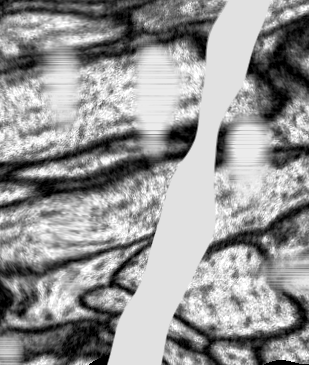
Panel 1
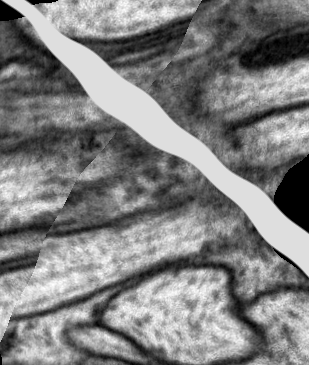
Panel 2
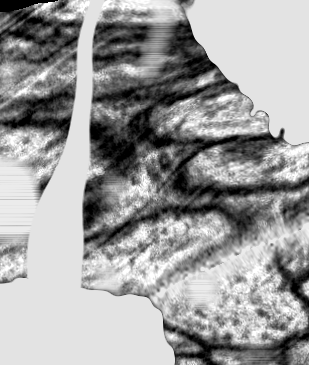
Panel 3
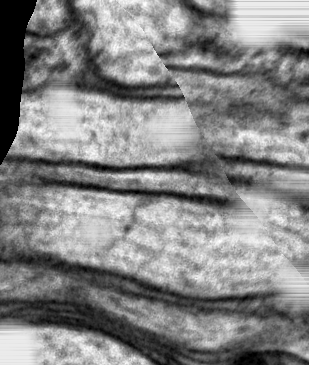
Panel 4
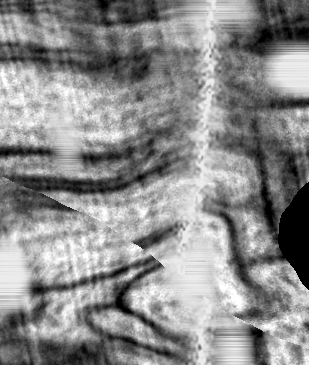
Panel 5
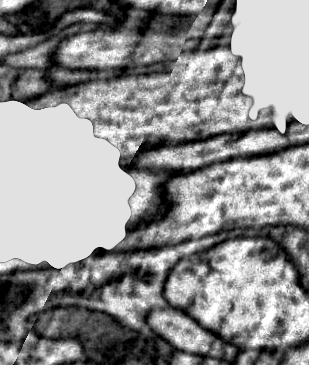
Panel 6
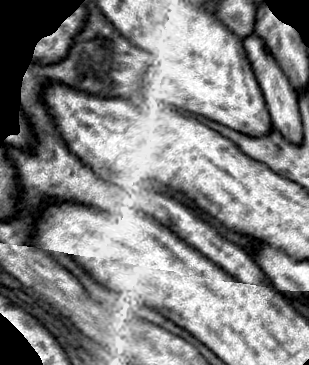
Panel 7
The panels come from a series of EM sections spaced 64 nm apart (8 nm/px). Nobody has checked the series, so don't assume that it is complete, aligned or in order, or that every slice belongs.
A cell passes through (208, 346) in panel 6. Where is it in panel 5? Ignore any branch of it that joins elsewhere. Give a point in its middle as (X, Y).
(111, 320)

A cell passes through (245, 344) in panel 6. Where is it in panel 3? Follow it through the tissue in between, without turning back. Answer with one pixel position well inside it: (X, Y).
(238, 297)

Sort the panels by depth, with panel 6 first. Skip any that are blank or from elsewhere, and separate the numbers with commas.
6, 4, 1, 7, 5, 2, 3

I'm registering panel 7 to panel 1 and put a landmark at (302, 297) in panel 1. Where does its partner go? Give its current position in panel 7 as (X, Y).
(147, 19)

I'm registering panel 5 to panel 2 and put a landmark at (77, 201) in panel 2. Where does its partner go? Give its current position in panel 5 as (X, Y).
(98, 162)

